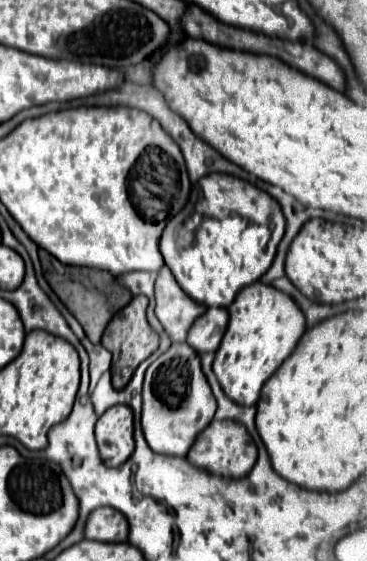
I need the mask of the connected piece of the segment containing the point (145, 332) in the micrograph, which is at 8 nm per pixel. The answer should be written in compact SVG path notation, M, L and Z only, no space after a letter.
M135 295L131 299L131 303L127 307L123 307L105 327L103 337L101 337L101 345L111 351L113 355L113 363L111 363L111 375L113 375L113 387L115 389L123 389L129 379L133 377L133 371L137 369L137 365L141 361L145 361L157 347L159 347L159 335L149 327L147 317L147 297L145 295Z

